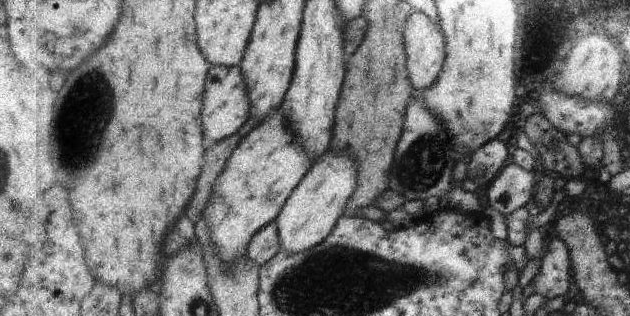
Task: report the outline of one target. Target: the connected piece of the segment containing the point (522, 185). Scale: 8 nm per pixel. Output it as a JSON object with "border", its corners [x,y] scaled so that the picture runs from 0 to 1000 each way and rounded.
{"border":[[[814,516],[800,528],[790,560],[773,592],[776,649],[800,684],[814,677],[844,636],[854,570],[856,563],[848,560],[848,541],[837,541]]]}

